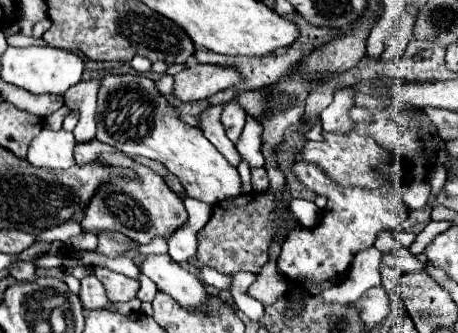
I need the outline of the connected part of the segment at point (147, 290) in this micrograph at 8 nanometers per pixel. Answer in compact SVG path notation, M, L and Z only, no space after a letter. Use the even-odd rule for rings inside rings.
M141 275L141 289L139 289L139 293L137 293L137 297L141 299L141 301L147 301L147 303L151 303L153 299L155 299L155 295L159 293L159 289L157 289L157 285L149 279L149 277L145 277L145 275Z

